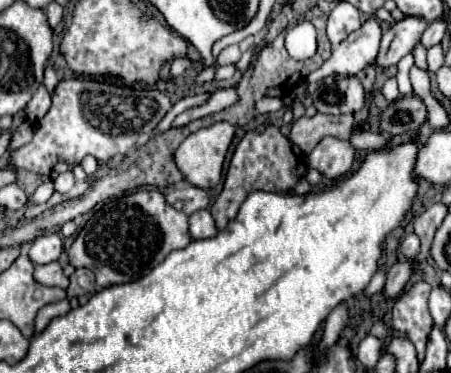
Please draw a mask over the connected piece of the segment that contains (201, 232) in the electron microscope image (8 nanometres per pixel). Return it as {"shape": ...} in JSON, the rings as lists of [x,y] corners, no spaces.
{"shape":[[[200,209],[190,215],[190,235],[192,239],[208,239],[216,235],[216,223],[210,209]]]}

